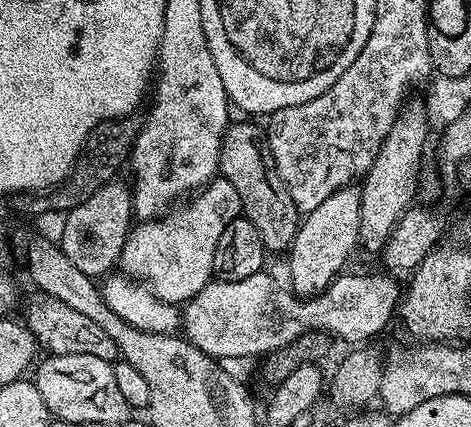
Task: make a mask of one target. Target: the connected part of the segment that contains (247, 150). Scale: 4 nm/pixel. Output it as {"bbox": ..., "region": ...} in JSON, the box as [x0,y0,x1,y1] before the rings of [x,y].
{"bbox":[219,122,302,252],"region":[[[233,122],[224,133],[220,150],[219,174],[238,189],[243,218],[252,222],[269,252],[287,252],[295,240],[302,220],[302,213],[294,205],[288,187],[276,171],[276,162],[270,153],[268,136],[259,122]]]}

